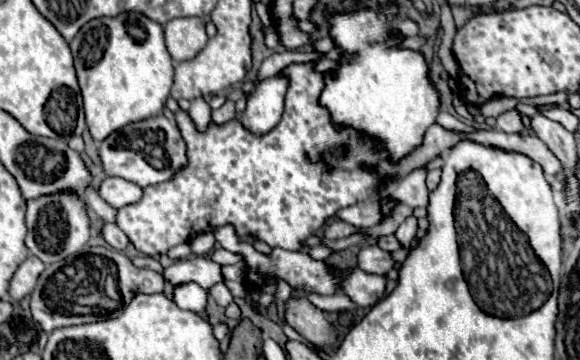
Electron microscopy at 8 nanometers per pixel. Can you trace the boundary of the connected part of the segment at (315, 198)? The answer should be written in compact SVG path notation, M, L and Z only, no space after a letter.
M306 62L290 64L278 74L288 78L284 116L280 118L280 124L264 136L248 132L238 118L222 126L210 122L208 128L200 132L192 124L188 112L178 110L174 114L176 126L186 142L188 164L176 172L172 180L142 188L142 198L136 204L116 210L118 228L138 252L148 256L166 254L172 246L190 242L196 234L206 230L214 232L226 224L232 224L240 238L252 236L254 240L266 242L270 248L280 246L284 250L300 250L306 238L322 228L340 208L376 196L376 176L364 172L360 164L380 164L380 176L392 176L394 184L412 170L430 164L460 140L474 140L484 146L524 154L538 162L544 174L562 172L560 160L532 132L508 134L492 128L454 132L440 124L428 128L420 148L416 148L412 156L404 156L400 164L388 164L388 160L380 160L380 152L372 152L368 144L360 144L356 132L332 128L328 108L320 108L318 102L324 88L324 76L332 76L332 72L318 72L314 62Z

